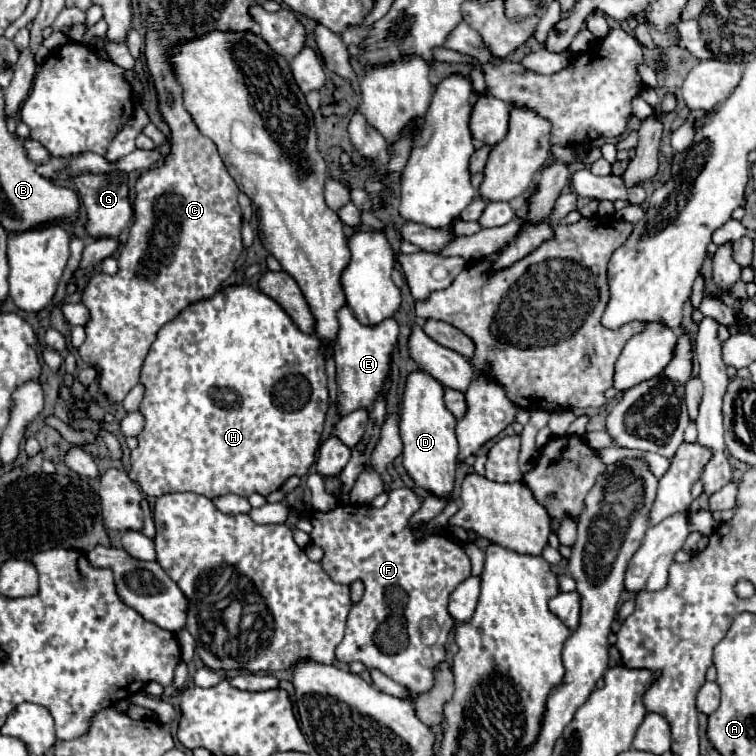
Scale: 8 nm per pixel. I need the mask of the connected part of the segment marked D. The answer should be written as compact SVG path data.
M415 371L407 379L401 405L401 439L403 439L403 467L413 483L437 499L451 499L455 489L457 467L457 437L453 413L443 403L445 387L423 371Z

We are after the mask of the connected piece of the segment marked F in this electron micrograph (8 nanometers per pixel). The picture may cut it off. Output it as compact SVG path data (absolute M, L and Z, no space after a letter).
M407 487L391 489L387 495L387 505L381 509L371 505L337 505L329 513L313 511L311 541L325 551L321 565L334 582L351 585L359 579L365 585L361 601L349 611L345 637L337 645L337 661L361 661L367 669L383 671L409 691L423 693L433 687L435 665L445 659L449 631L455 627L455 621L451 621L451 615L447 613L449 595L471 575L471 561L465 551L445 535L429 535L425 541L415 543L415 539L425 535L425 527L411 531L407 521L421 507L421 499Z

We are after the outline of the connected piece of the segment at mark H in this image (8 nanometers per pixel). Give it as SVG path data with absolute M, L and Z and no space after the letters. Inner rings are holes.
M249 285L227 287L207 301L189 305L181 315L177 315L171 323L167 323L159 331L159 335L157 335L155 343L151 345L151 351L143 363L141 383L145 385L145 397L143 397L139 409L145 417L145 429L137 437L139 447L131 451L129 477L141 485L141 491L147 497L161 497L161 495L177 493L177 491L191 491L191 493L205 495L205 497L219 497L219 495L227 495L227 493L235 493L241 497L249 497L251 493L269 495L269 493L281 489L281 485L289 477L293 477L293 475L303 477L315 461L315 451L319 447L319 441L323 435L323 425L325 425L325 415L327 415L327 375L325 375L323 345L317 337L301 333L277 301L273 301L271 297L267 297L265 293L261 293L257 289L251 289Z

